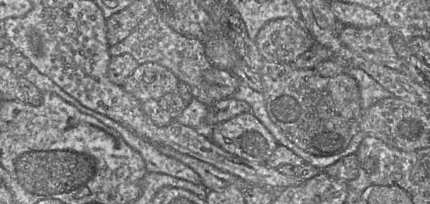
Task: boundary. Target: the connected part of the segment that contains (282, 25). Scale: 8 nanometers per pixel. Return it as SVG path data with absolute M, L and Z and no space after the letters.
M290 17L267 22L254 42L265 61L284 64L293 64L316 44L303 23Z

